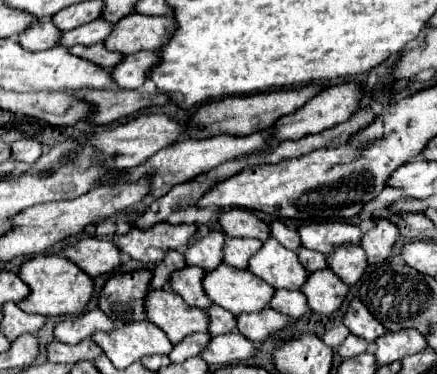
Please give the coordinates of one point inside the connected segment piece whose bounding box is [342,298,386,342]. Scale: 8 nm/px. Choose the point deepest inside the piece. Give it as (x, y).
(358, 320)

